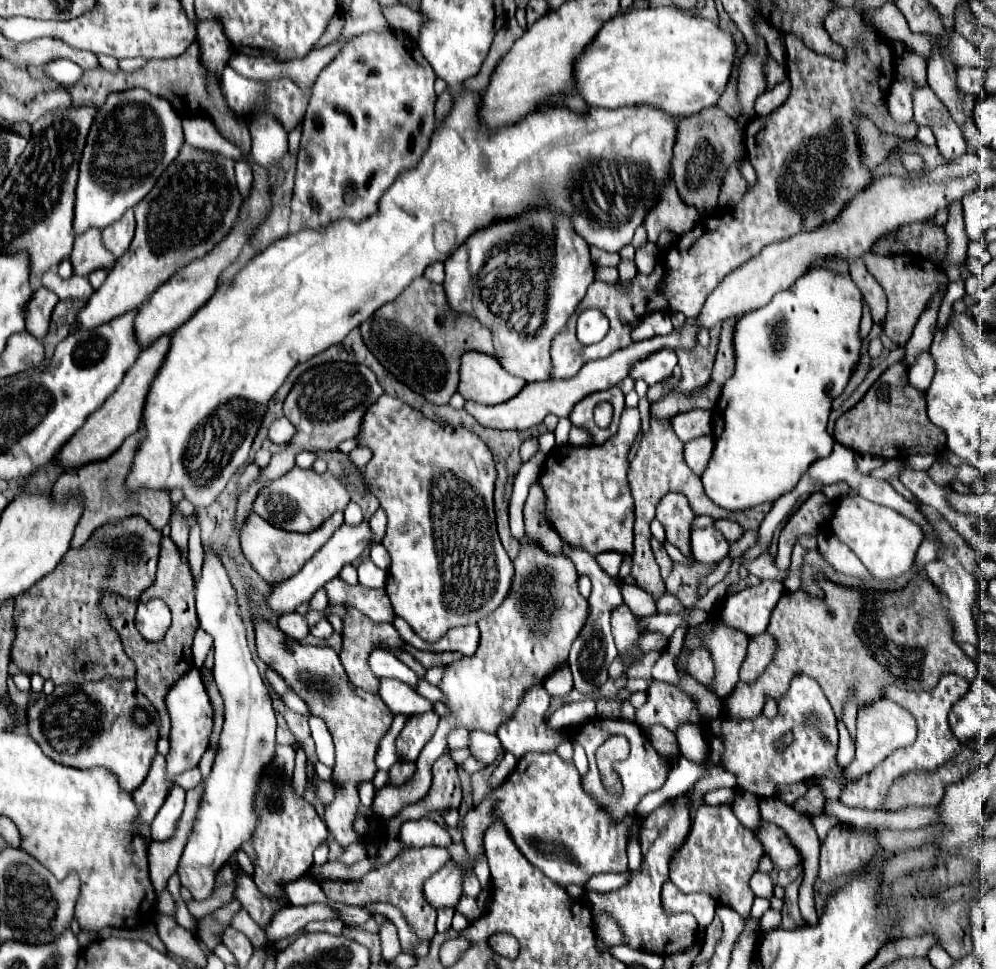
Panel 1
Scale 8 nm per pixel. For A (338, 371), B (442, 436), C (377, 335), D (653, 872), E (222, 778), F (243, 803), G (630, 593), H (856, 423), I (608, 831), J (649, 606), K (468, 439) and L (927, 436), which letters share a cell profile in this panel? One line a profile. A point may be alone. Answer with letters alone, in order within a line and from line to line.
A
B K
C
D
E F
G J
H L
I

